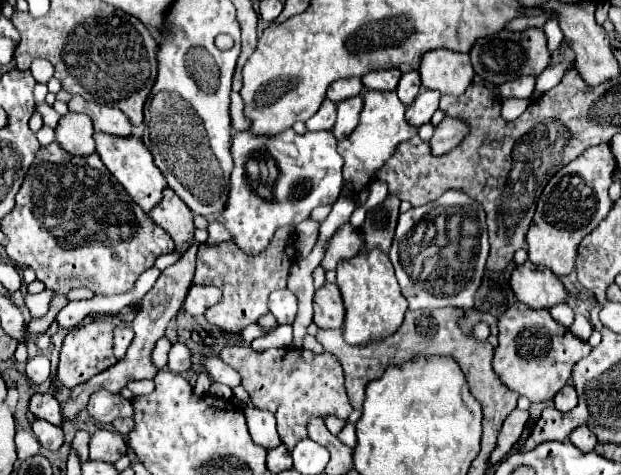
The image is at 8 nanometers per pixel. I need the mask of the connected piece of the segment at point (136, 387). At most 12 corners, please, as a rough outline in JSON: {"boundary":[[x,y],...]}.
{"boundary":[[153,380],[129,381],[126,387],[135,395],[154,390]]}

